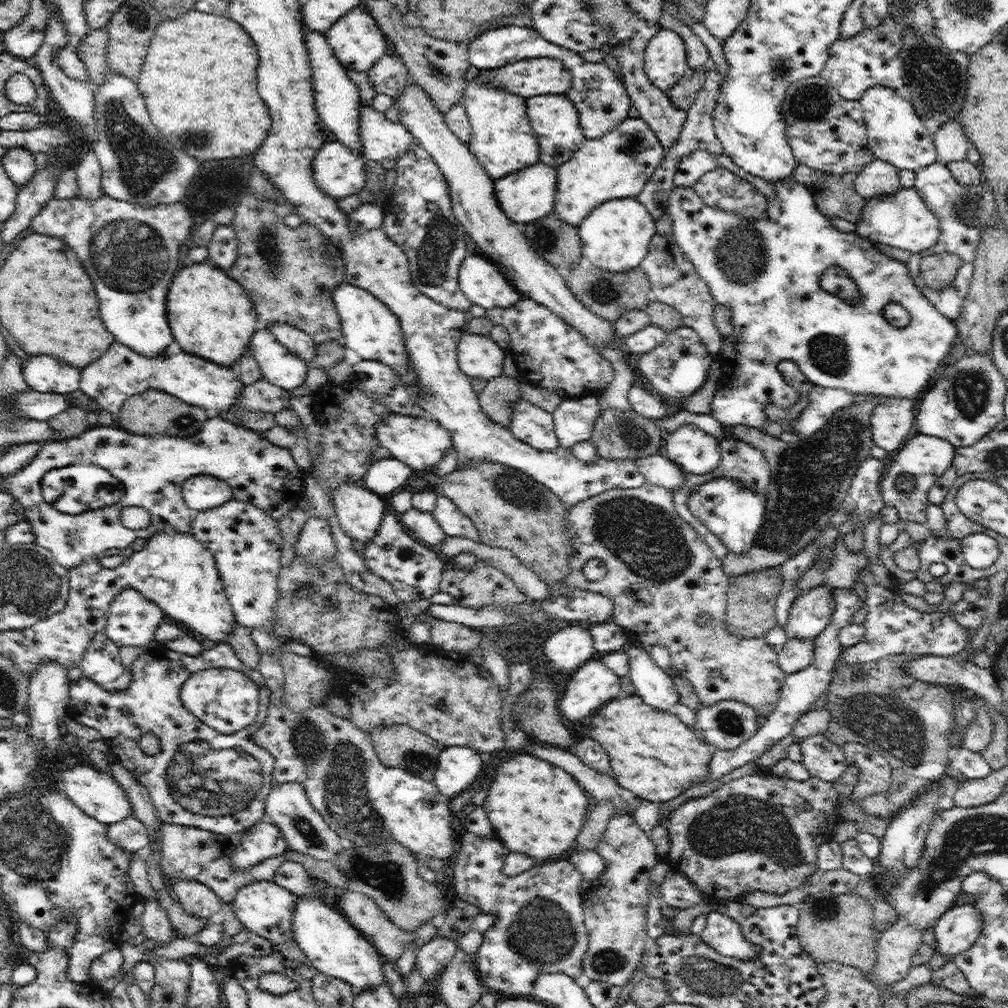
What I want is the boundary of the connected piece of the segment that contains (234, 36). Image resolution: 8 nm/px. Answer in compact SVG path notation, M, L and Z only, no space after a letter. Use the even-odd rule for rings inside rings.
M195 8L175 19L164 18L157 26L141 66L140 76L137 80L137 88L145 98L146 108L152 122L160 131L160 134L162 134L172 146L184 150L186 154L190 154L190 156L194 156L194 158L198 158L198 160L214 160L214 158L232 158L232 156L252 154L252 152L264 142L264 138L268 136L268 130L270 130L270 116L268 116L268 108L266 108L264 100L258 96L258 90L256 90L258 52L256 52L256 46L254 46L254 44L255 42L252 42L252 38L244 32L244 28L226 14L216 16L216 14L200 12Z

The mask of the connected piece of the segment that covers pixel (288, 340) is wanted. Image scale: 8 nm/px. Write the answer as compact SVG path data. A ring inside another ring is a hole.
M276 323L267 329L270 334L274 334L274 338L282 346L286 347L292 354L304 359L309 366L316 359L316 346L318 344L302 330L284 323Z

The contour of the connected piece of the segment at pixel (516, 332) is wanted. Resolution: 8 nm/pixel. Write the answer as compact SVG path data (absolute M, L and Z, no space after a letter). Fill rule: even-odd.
M524 298L516 306L506 309L484 309L472 304L468 314L475 318L490 317L494 325L506 328L518 356L530 358L534 348L534 360L530 358L534 374L532 378L525 378L529 384L547 388L550 392L556 392L560 398L568 399L600 393L613 381L615 373L612 372L610 362L594 350L586 337L582 337L564 319L538 302Z

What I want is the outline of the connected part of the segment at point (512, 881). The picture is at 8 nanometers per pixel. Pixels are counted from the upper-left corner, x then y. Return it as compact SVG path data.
M464 834L459 839L456 854L448 858L448 871L451 874L456 898L480 907L482 913L490 913L496 919L495 924L483 933L484 938L477 952L476 968L486 990L497 995L531 994L533 981L539 974L564 972L575 980L583 974L582 959L589 947L588 931L584 925L584 894L578 889L583 876L567 859L535 863L530 870L516 876L506 876L502 872L508 850L502 842L492 837L478 837Z

